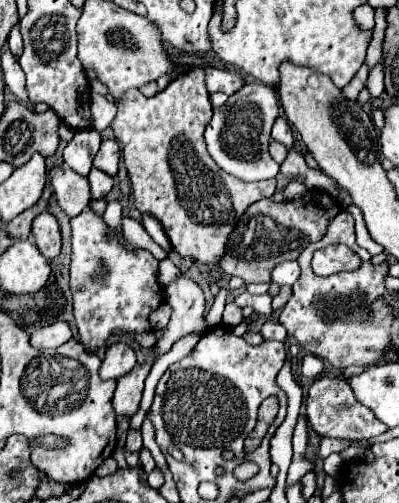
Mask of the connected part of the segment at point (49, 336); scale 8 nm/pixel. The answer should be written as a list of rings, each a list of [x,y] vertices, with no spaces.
[[[55,322],[51,326],[39,328],[37,332],[31,334],[31,346],[35,350],[49,350],[49,348],[59,348],[67,340],[71,340],[71,328],[67,322]]]

